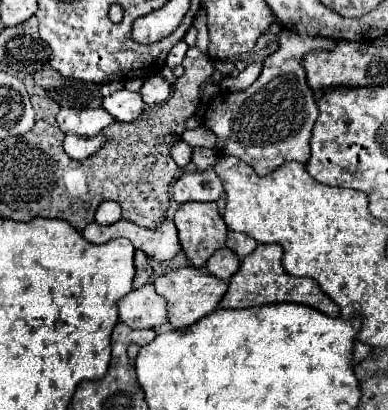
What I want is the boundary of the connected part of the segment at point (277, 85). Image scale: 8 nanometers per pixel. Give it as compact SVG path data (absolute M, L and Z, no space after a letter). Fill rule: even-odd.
M283 30L279 34L279 50L271 54L263 62L263 70L259 78L243 92L227 92L213 100L211 108L205 114L205 126L217 136L217 152L241 158L243 162L249 162L257 174L265 176L285 162L301 162L305 164L309 160L309 140L311 140L311 128L317 120L317 104L313 90L307 86L305 70L301 66L303 58L311 50L333 50L335 40L329 38L309 38L307 34L293 34L291 30Z

